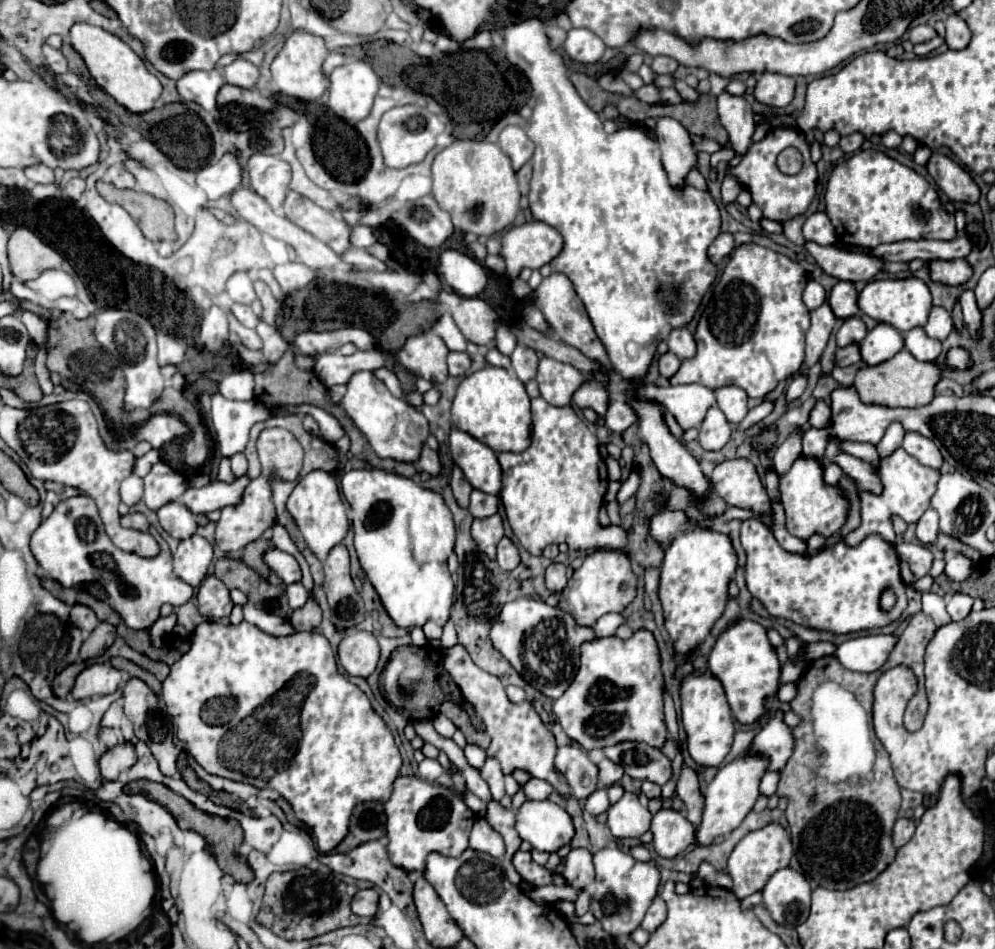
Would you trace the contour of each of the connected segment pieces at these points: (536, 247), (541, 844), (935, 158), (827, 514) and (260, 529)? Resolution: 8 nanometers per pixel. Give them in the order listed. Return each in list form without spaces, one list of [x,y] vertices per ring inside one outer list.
[[[525,222],[509,228],[501,236],[501,256],[507,266],[507,276],[517,278],[523,268],[541,268],[549,264],[563,248],[559,232],[543,222]]]
[[[527,800],[517,810],[515,830],[539,852],[557,852],[575,836],[571,816],[551,800]]]
[[[933,154],[927,162],[927,170],[937,186],[955,202],[977,204],[979,200],[979,186],[971,180],[971,176],[955,164],[951,158],[943,154]]]
[[[801,454],[793,462],[787,474],[779,476],[779,482],[781,482],[781,502],[785,508],[787,530],[793,536],[801,540],[807,540],[817,532],[829,532],[831,536],[839,532],[841,526],[847,522],[849,500],[837,486],[829,486],[823,482],[823,466],[819,464],[819,460],[811,460],[811,456]]]
[[[261,474],[259,478],[251,480],[245,488],[243,500],[237,506],[227,506],[221,510],[221,520],[216,523],[215,542],[223,552],[243,550],[249,542],[257,540],[267,528],[275,524],[275,504],[271,500],[271,490],[267,478]]]

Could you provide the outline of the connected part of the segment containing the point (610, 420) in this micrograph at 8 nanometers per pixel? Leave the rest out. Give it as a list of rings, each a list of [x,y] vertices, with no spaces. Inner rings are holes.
[[[613,398],[605,416],[605,426],[613,432],[623,432],[635,422],[637,422],[637,414],[629,406],[629,402],[623,398],[617,398],[617,400]]]

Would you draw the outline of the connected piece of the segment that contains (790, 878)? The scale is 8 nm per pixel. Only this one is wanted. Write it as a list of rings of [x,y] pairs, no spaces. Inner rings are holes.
[[[793,868],[777,870],[763,888],[763,904],[777,924],[795,928],[809,916],[811,886]]]

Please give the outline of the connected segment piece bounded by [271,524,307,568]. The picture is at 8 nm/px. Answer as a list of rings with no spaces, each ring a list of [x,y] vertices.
[[[273,526],[273,538],[271,538],[271,542],[279,548],[279,550],[285,550],[285,552],[289,552],[289,554],[293,554],[299,562],[301,562],[301,566],[305,568],[307,564],[305,564],[305,560],[303,560],[303,556],[301,556],[301,552],[297,550],[297,546],[293,544],[293,540],[289,538],[289,534],[287,534],[287,530],[283,528],[283,526]]]

